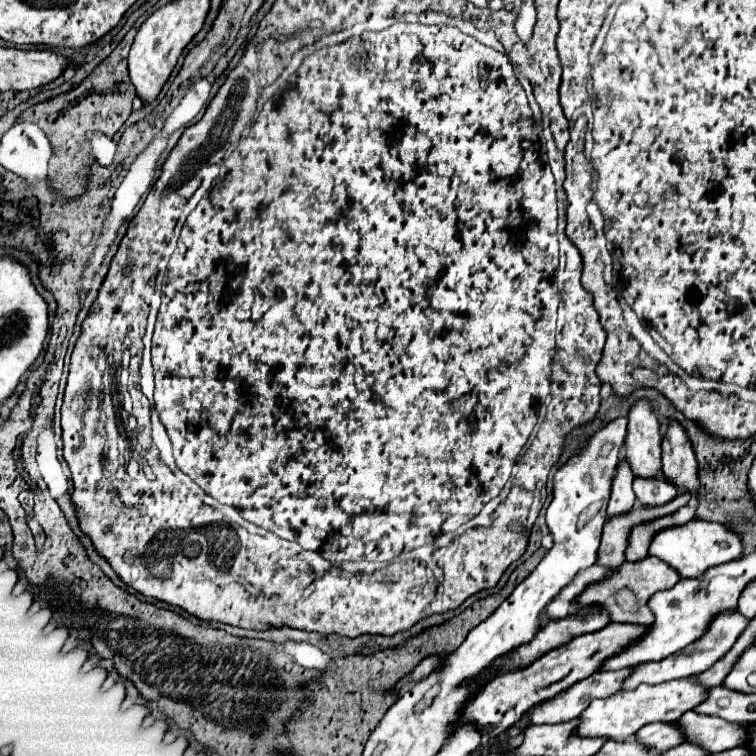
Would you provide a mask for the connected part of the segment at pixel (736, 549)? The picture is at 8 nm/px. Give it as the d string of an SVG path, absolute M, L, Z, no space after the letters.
M694 519L682 527L672 527L660 531L650 545L650 555L672 565L682 577L700 577L706 569L736 561L742 557L742 541L738 533L730 531L720 523L708 523L702 519Z

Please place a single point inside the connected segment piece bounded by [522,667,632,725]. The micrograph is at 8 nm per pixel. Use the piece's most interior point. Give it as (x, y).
(567, 705)

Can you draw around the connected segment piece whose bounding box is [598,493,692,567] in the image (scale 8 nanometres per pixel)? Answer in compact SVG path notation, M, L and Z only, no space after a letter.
M680 493L676 499L672 499L670 503L662 505L662 507L636 507L634 511L630 511L626 517L612 517L606 521L604 525L604 533L602 533L602 543L600 543L600 551L598 551L598 563L606 565L606 567L620 567L626 561L626 547L628 547L628 539L630 533L636 525L642 523L650 523L654 519L666 517L676 513L680 507L688 505L692 497L688 493Z

